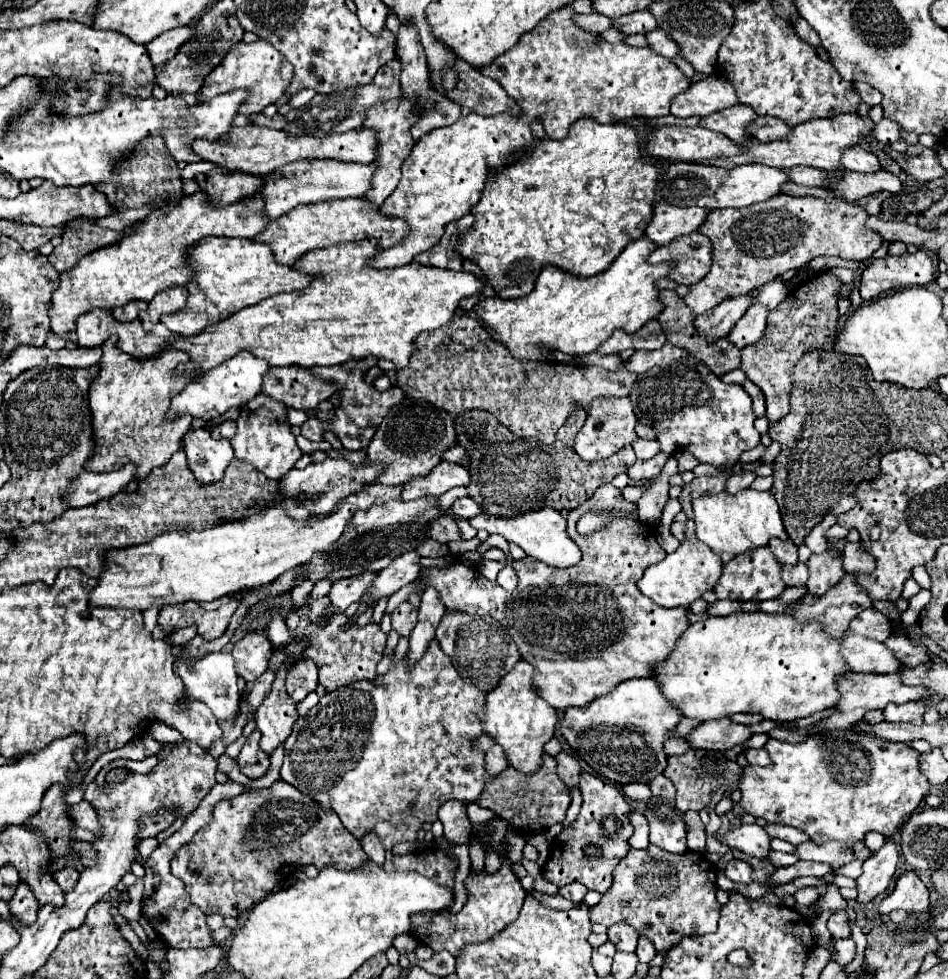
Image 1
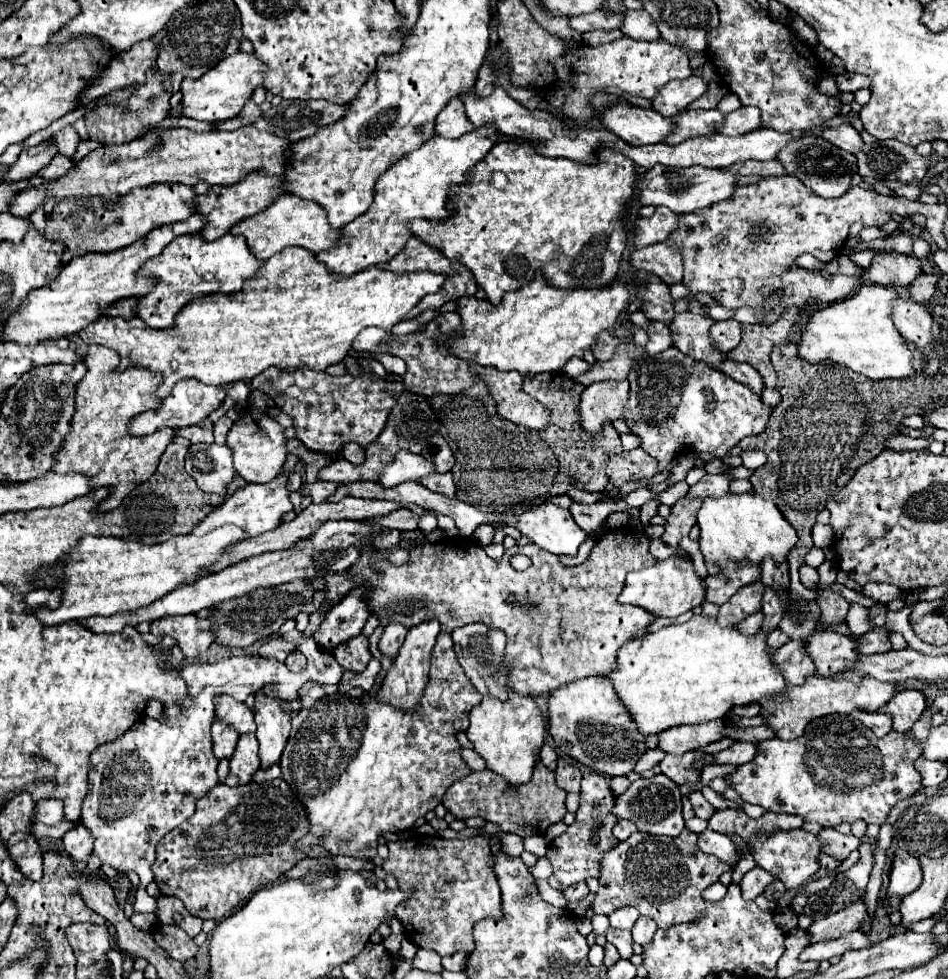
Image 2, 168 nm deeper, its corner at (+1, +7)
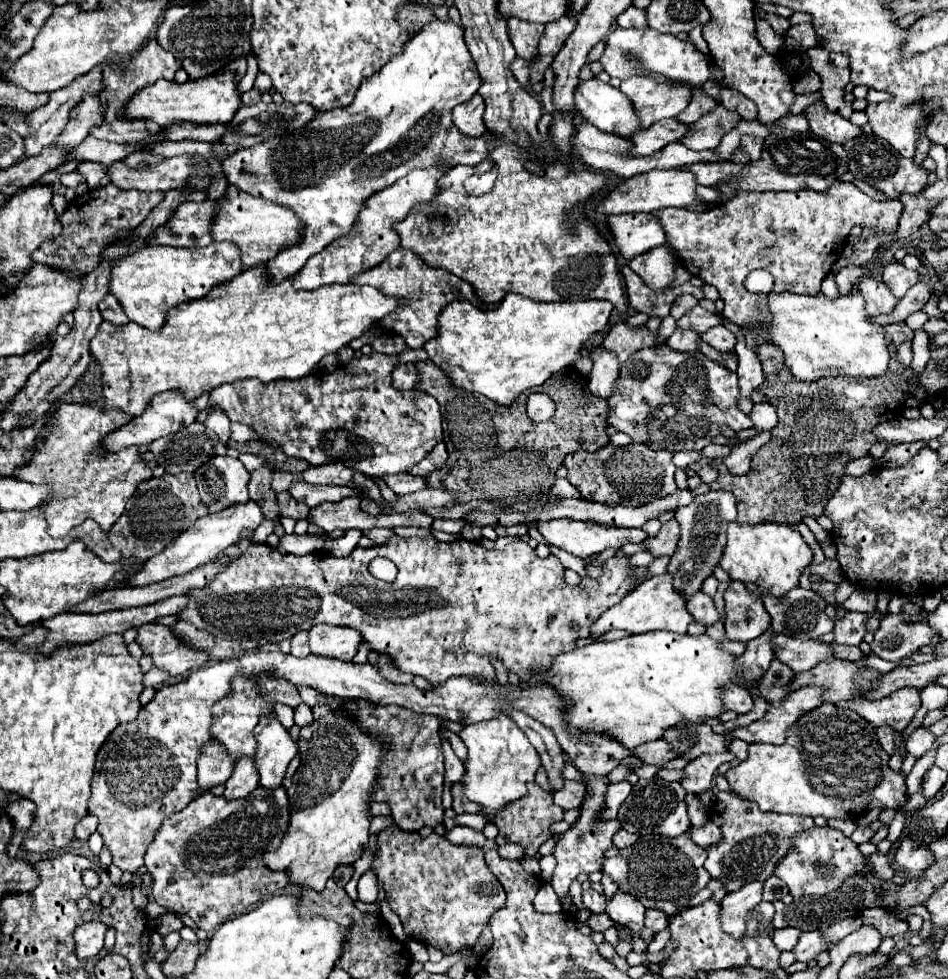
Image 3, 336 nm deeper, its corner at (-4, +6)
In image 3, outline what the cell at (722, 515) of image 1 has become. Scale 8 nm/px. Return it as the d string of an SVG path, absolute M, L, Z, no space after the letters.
M731 522L727 528L727 546L721 558L721 568L747 586L749 592L763 596L783 598L789 590L799 586L801 572L811 564L813 550L801 538L799 532L791 530L787 524L757 524L741 526Z

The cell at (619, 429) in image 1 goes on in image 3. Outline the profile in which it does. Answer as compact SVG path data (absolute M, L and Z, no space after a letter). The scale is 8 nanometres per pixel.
M603 346L591 348L591 360L593 360L593 370L589 374L589 390L595 396L607 398L611 396L611 392L615 392L615 380L619 378L619 360L615 352Z

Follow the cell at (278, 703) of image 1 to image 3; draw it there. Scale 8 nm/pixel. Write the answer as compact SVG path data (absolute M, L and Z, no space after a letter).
M261 718L255 728L257 754L255 768L259 772L259 786L275 790L283 784L289 762L297 754L297 744L277 718Z

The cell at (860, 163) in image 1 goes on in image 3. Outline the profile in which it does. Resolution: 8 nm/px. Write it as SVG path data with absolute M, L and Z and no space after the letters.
M813 102L813 104L809 104L803 110L803 114L807 116L813 134L817 134L823 140L843 144L843 142L847 142L847 140L851 140L851 138L855 138L855 136L861 134L859 126L853 126L849 120L841 118L839 114L829 112L827 106L825 106L825 102Z

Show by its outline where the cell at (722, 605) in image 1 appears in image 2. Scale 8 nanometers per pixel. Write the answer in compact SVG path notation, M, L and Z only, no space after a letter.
M754 583L754 585L742 587L724 605L720 605L718 623L730 627L730 623L740 623L748 615L760 611L760 607L762 607L762 595L764 595L764 585L762 583Z

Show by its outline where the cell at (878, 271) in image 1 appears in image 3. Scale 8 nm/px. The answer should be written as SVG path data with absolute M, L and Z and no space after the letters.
M891 262L891 264L887 264L887 266L883 268L881 280L883 280L885 286L891 290L893 296L903 298L905 292L907 292L913 284L919 282L919 274L917 274L915 270L905 268L905 266L899 264L899 262Z

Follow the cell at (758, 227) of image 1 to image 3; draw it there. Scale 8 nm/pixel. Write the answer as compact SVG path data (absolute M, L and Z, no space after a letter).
M837 182L827 188L827 192L813 192L809 188L799 192L741 192L737 198L727 204L719 204L701 214L683 210L683 208L663 208L657 212L665 234L669 236L671 246L675 248L677 258L685 264L685 268L701 278L705 284L711 284L719 290L721 300L725 302L723 316L739 326L749 324L767 324L771 314L767 312L765 298L767 294L753 294L745 288L745 278L751 270L767 270L773 278L773 292L795 292L795 294L817 294L821 290L823 278L831 272L833 264L843 254L847 244L847 236L853 226L869 228L875 234L891 234L897 230L897 222L901 218L901 202L899 200L873 200L863 194L851 182Z

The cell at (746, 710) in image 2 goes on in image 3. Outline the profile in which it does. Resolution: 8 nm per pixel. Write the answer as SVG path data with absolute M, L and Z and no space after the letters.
M727 684L721 692L721 702L727 710L735 710L737 714L745 714L753 708L753 698L751 694L735 684Z

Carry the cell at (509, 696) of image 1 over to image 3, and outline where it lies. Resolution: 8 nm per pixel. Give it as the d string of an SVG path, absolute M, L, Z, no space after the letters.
M509 716L463 726L459 736L467 746L467 758L463 762L465 774L461 778L463 794L481 806L481 814L487 822L493 822L509 802L515 802L527 794L525 784L535 780L535 772L541 766L539 754Z

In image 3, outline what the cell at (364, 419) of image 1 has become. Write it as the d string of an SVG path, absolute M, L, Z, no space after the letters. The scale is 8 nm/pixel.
M407 348L397 356L387 356L373 352L371 356L353 358L341 364L335 372L317 372L299 380L277 380L261 382L257 378L239 380L235 384L223 384L209 394L209 408L221 408L227 412L231 422L241 422L259 432L259 442L283 450L287 456L303 458L311 466L321 464L347 464L369 476L407 472L419 460L423 460L435 444L443 440L440 406L433 396L425 392L399 392L391 386L391 372L399 364L409 364L417 360L429 360L423 348Z

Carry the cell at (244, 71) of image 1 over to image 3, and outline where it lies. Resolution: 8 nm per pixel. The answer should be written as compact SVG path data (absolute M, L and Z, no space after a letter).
M223 72L217 76L207 76L207 78L199 78L199 80L189 80L185 84L177 84L177 82L169 82L169 80L157 80L151 86L145 86L143 90L135 92L123 112L119 112L117 116L121 116L123 120L153 120L159 126L167 128L171 124L183 124L183 122L191 122L191 124L227 124L233 114L239 110L241 106L241 98L237 94L237 80L233 72Z

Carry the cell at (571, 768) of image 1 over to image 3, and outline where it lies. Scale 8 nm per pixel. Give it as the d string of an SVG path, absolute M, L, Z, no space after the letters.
M567 780L565 788L555 792L555 804L561 806L563 810L571 810L571 808L579 808L581 806L581 800L585 796L585 784L583 782L573 782L573 780Z

